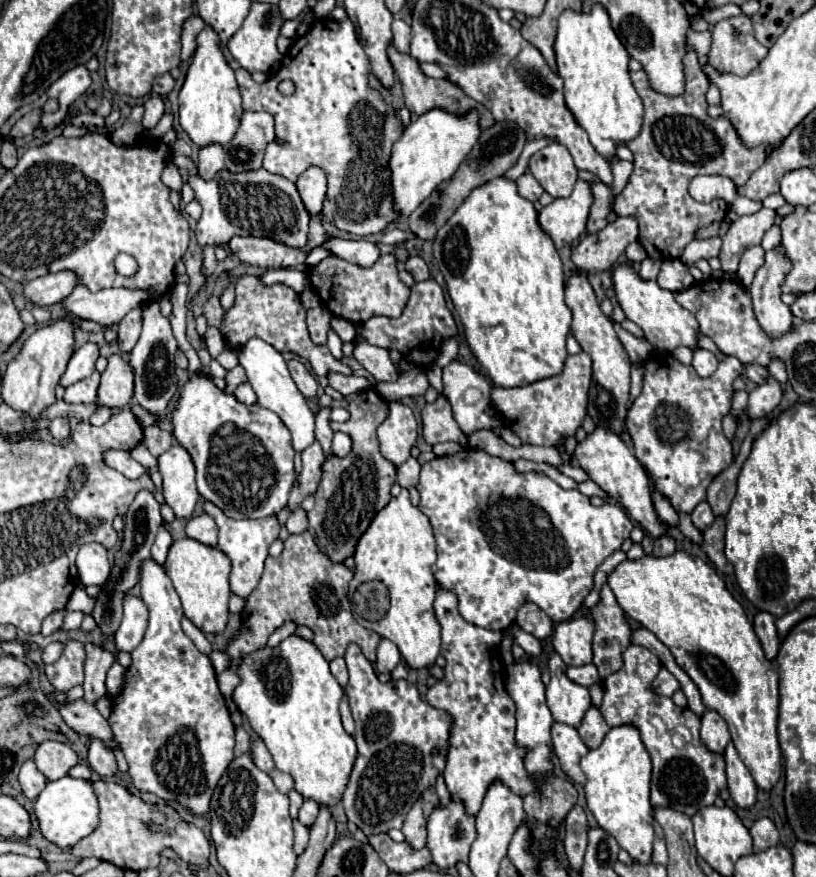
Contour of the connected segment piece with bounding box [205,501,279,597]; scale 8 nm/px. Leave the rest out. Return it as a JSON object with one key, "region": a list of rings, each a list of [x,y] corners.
{"region":[[[205,501],[205,513],[211,515],[219,527],[219,551],[223,551],[231,559],[231,573],[229,573],[229,583],[231,591],[239,597],[247,597],[253,593],[253,589],[259,583],[259,577],[263,573],[263,563],[267,559],[269,545],[277,539],[279,535],[279,523],[277,517],[267,517],[267,519],[227,519],[223,511],[209,501]]]}

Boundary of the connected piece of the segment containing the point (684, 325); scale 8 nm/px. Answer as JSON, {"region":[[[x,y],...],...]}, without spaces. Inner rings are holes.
{"region":[[[623,263],[619,267],[615,267],[613,271],[613,287],[615,287],[615,295],[617,301],[623,309],[623,313],[637,323],[643,333],[645,339],[655,347],[655,351],[659,353],[671,353],[673,349],[685,345],[691,351],[699,349],[699,337],[701,337],[701,329],[699,323],[695,319],[695,315],[687,309],[683,309],[675,299],[673,293],[667,289],[661,289],[657,285],[657,281],[643,281],[629,263]]]}

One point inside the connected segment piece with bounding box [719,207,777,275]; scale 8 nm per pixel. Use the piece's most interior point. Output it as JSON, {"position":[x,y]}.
{"position":[747,231]}

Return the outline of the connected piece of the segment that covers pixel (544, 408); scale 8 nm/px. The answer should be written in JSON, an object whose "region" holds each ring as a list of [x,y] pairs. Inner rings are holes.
{"region":[[[581,351],[577,355],[567,357],[561,375],[515,389],[493,387],[491,405],[503,417],[505,427],[509,427],[525,445],[557,447],[563,437],[567,439],[575,435],[575,431],[581,427],[587,411],[589,385],[591,385],[591,357],[585,351]]]}

